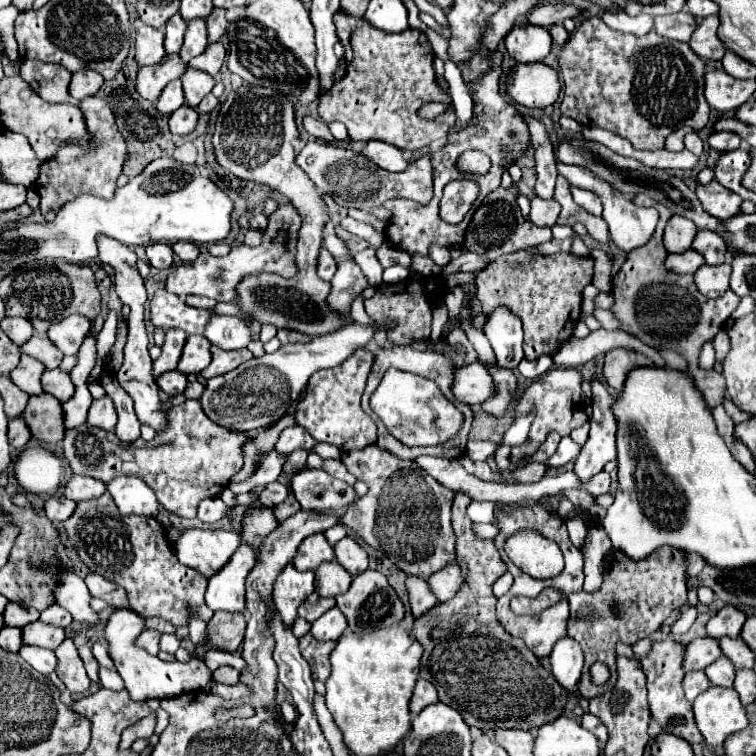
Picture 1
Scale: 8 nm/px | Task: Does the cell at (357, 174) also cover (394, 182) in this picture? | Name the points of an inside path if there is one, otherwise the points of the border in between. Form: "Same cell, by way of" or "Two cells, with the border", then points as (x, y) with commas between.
Same cell, by way of (376, 178)

